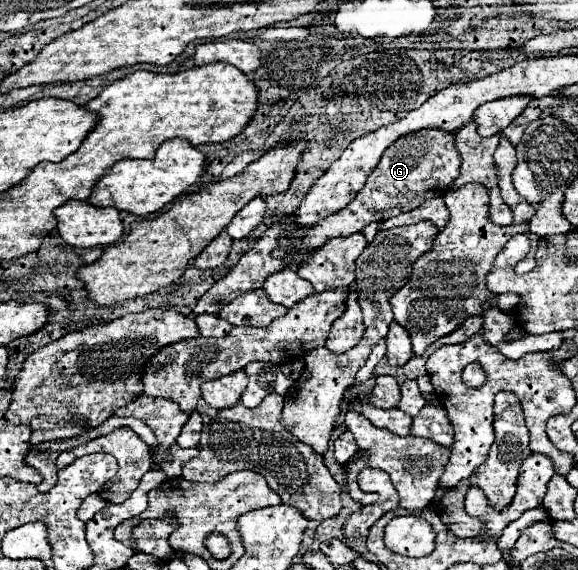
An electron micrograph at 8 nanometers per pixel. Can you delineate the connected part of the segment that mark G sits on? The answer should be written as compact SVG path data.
M419 130L419 134L399 138L395 146L389 146L389 150L385 150L379 166L369 174L363 190L359 190L349 206L345 206L337 214L327 216L315 226L291 234L293 238L301 240L301 252L291 256L291 264L301 264L303 256L309 250L319 248L329 238L361 232L369 222L383 222L401 212L413 210L415 206L421 206L427 198L443 196L451 182L459 176L459 166L459 152L451 142L451 134L445 134L443 130Z

